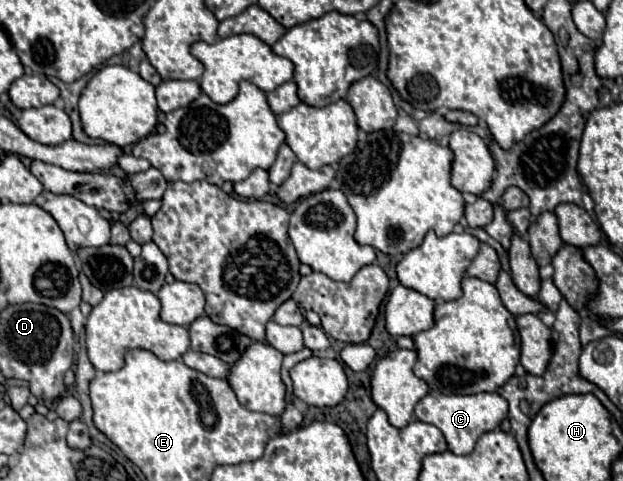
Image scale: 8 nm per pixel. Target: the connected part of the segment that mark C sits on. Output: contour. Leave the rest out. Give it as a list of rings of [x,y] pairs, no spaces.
[[[479,393],[479,395],[441,395],[441,397],[433,397],[433,395],[425,395],[417,407],[415,407],[415,417],[423,423],[431,423],[435,425],[445,441],[451,453],[457,455],[467,455],[473,451],[475,441],[479,439],[479,435],[493,431],[495,427],[499,427],[499,423],[507,417],[507,403],[505,399],[501,399],[501,395],[497,393]]]

